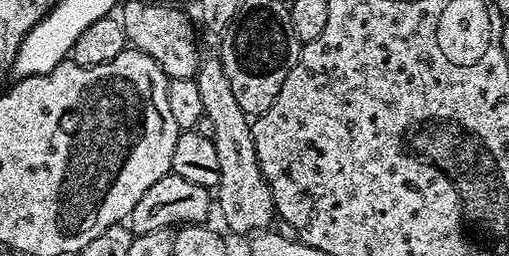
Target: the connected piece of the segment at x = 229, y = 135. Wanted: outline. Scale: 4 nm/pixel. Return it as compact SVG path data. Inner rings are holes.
M202 58L201 68L197 70L195 78L205 106L205 118L209 120L215 153L219 153L219 181L215 188L216 206L217 203L221 206L221 215L235 234L248 236L250 233L264 231L274 222L275 212L271 189L263 177L263 169L255 153L250 116L245 115L243 109L239 109L239 101L235 101L231 93L231 85L227 81L227 73L220 58Z

